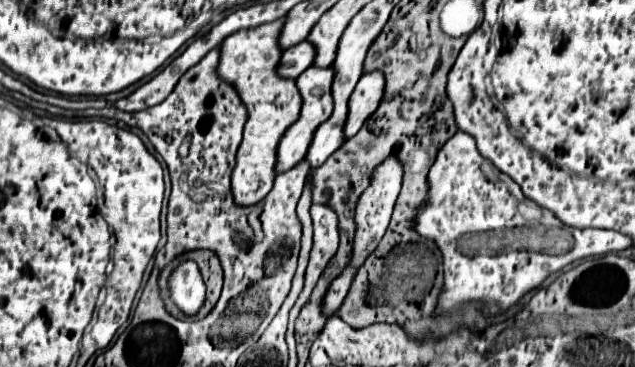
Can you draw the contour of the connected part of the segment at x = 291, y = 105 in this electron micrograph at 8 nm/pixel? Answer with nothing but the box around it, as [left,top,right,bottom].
[216,19,300,207]

